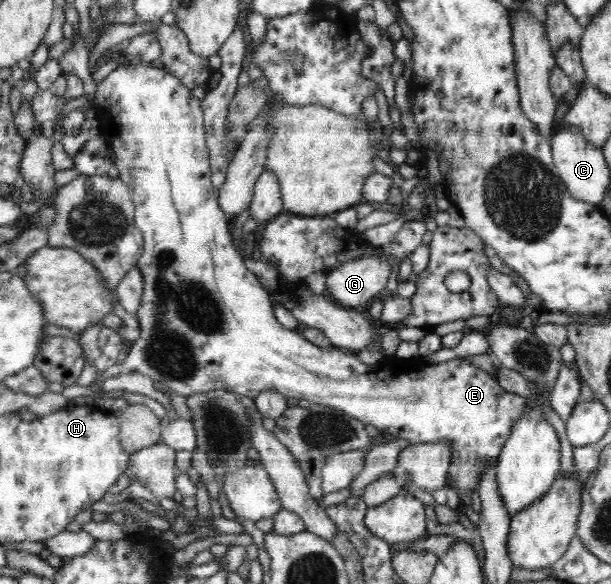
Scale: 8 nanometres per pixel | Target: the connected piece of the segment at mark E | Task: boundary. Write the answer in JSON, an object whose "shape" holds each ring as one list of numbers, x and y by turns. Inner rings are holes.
{"shape":[[133,59,126,64,120,64,115,70,97,84,94,105,101,115,101,119,109,121,114,128,111,142,114,147,112,149,111,159,119,170,119,177,131,190,131,199,135,204,135,225,143,236,143,250,137,265,142,271,142,279,144,279,143,293,141,296,140,306,138,307,136,317,139,320,140,335,137,340,130,343,126,358,121,363,114,363,107,368,98,378,98,384,93,383,91,386,93,391,100,391,99,382,108,377,115,377,124,372,139,372,144,376,149,376,154,382,162,382,167,388,182,396,190,396,190,394,202,394,208,390,227,390,248,398,255,398,263,390,276,389,282,397,298,398,306,400,314,404,328,405,336,409,344,411,352,418,361,420,362,423,371,424,378,428,385,438,402,438,408,440,412,446,414,443,426,442,451,442,453,446,453,460,449,469,448,477,453,480,460,489,466,491,478,492,478,484,480,484,480,472,486,466,497,466,498,456,502,452,504,443,509,438,512,425,525,413,525,404,527,398,520,396,514,392,504,390,498,381,494,380,487,372,480,370,474,366,467,358,458,357,444,362,428,364,426,361,416,361,414,363,400,363,400,366,391,367,386,364,387,357,382,358,376,365,368,365,360,361,356,354,348,352,332,345,331,347,320,348,313,345,302,334,295,329,286,329,278,322,274,316,274,306,272,304,271,293,265,289,260,283,260,279,244,265,243,258,239,255,233,244,233,235,229,229,229,218,220,209,218,203,217,190,213,187,211,181,210,157,206,144,206,131,204,128,204,114,201,106,201,100,194,98,191,90,184,86,184,83,172,75,166,67,157,68,152,62,138,61]]}

